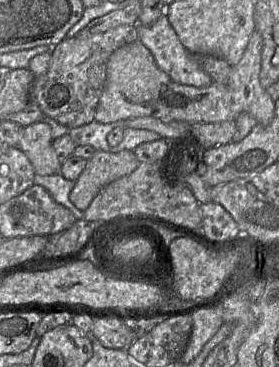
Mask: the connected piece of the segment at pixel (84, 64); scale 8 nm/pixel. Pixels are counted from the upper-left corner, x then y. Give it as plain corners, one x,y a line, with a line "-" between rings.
121,25
88,37
75,35
63,39
52,47
51,60
47,71
43,75
35,77
29,94
30,102
35,103
45,116
66,127
76,128
91,123
94,120
97,104
105,84
106,65
109,56
116,49
138,39
135,25

